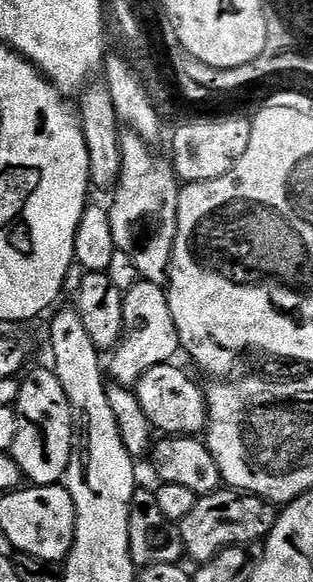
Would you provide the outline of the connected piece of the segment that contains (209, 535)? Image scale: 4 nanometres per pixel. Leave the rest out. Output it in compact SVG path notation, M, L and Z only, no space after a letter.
M221 487L215 493L205 493L197 500L194 511L178 523L187 560L203 563L214 559L224 549L248 547L251 541L263 542L274 527L277 516L277 506L252 493L241 493L227 487Z

